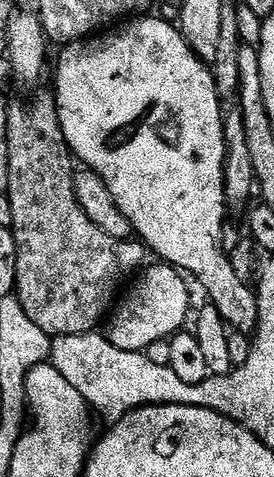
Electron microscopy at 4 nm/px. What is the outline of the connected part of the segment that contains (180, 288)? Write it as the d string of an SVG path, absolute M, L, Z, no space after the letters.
M156 262L143 269L142 275L131 285L133 288L123 293L107 321L108 341L118 350L147 353L148 347L154 342L175 336L187 325L184 324L188 320L187 283L189 281L171 264Z

